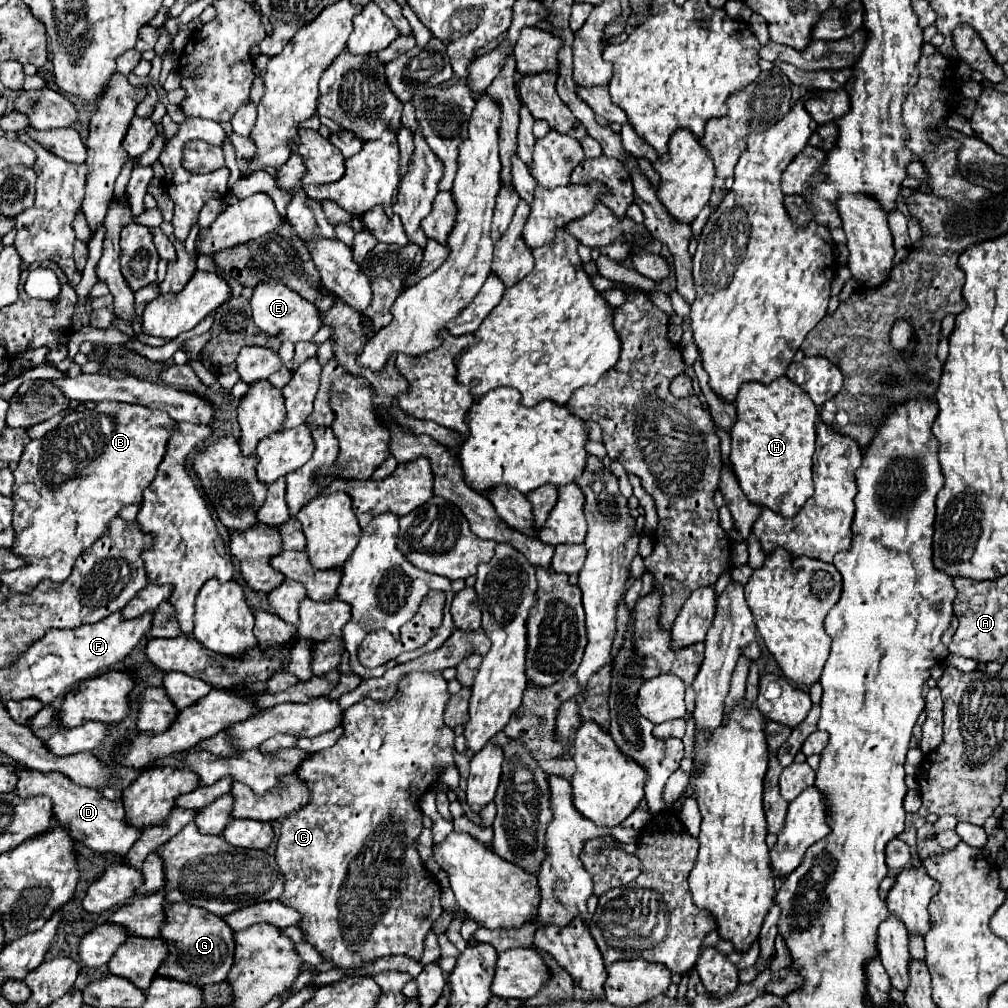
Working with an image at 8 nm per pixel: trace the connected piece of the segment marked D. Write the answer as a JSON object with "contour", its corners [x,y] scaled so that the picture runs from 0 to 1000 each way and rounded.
{"contour":[[[18,762],[16,768],[18,768],[18,778],[14,786],[22,792],[48,790],[52,794],[56,817],[65,821],[73,833],[85,837],[87,841],[95,845],[109,845],[115,849],[125,849],[131,837],[137,833],[139,823],[123,815],[123,800],[119,794],[109,796],[95,782],[77,780],[60,766],[38,766],[38,764],[28,764],[28,762]]]}

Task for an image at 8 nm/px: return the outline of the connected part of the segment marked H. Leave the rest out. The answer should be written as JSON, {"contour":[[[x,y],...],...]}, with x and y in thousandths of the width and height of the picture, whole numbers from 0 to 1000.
{"contour":[[[782,375],[764,381],[740,379],[730,395],[732,417],[726,433],[726,466],[740,494],[750,502],[760,502],[776,512],[788,512],[808,490],[806,450],[810,437],[812,407],[794,383]]]}

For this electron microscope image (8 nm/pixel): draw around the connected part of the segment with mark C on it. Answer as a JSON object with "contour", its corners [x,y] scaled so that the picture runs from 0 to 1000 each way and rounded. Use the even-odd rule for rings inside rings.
{"contour":[[[409,667],[409,669],[405,669],[403,673],[397,675],[395,688],[389,694],[373,696],[373,694],[367,694],[367,692],[361,692],[361,694],[353,696],[351,700],[347,700],[341,706],[341,712],[339,712],[341,730],[329,742],[313,746],[306,754],[302,754],[300,760],[296,762],[296,766],[294,766],[300,772],[300,776],[306,778],[308,796],[300,804],[286,808],[280,813],[280,819],[278,819],[272,851],[274,851],[274,855],[280,863],[280,869],[284,871],[284,879],[282,879],[282,885],[276,893],[282,899],[288,899],[288,901],[292,901],[300,907],[300,915],[296,917],[296,921],[300,923],[302,933],[308,938],[312,938],[312,942],[315,942],[321,952],[327,952],[327,954],[331,954],[333,960],[341,962],[343,964],[341,970],[355,972],[355,970],[365,968],[365,966],[355,964],[353,956],[371,954],[371,952],[381,950],[381,948],[399,946],[399,948],[405,948],[409,952],[417,952],[419,946],[421,946],[421,933],[423,933],[425,925],[429,923],[431,913],[438,907],[437,879],[431,877],[431,869],[417,857],[417,851],[415,851],[415,845],[413,845],[413,831],[419,825],[419,806],[415,804],[415,796],[417,796],[419,788],[435,774],[435,770],[437,770],[435,760],[450,758],[450,748],[452,748],[452,744],[450,744],[450,726],[438,714],[440,700],[446,692],[446,688],[442,685],[442,679],[444,677],[438,673],[437,667]]]}

